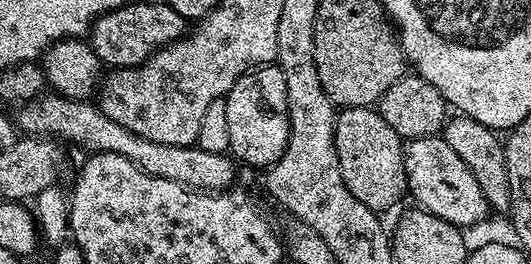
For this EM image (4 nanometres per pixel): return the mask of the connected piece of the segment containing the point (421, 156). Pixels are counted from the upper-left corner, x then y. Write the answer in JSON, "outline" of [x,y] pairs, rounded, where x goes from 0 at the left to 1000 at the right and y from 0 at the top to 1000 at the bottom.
{"outline":[[[832,515],[776,523],[761,549],[759,587],[766,716],[772,746],[789,761],[783,769],[795,792],[866,864],[895,856],[921,811],[913,742],[906,712],[898,712],[898,682],[891,682],[891,652],[876,636],[876,606],[868,606],[868,591],[861,591],[861,576],[838,545]]]}

